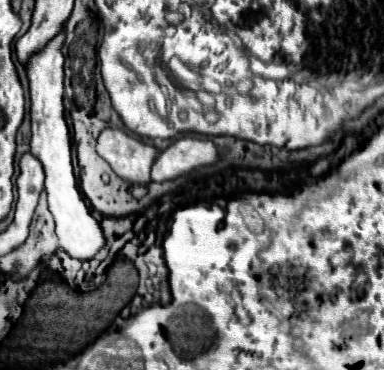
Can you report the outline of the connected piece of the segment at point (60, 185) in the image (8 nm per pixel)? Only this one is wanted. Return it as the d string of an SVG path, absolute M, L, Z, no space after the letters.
M65 33L57 35L41 55L33 55L27 67L29 87L31 87L31 155L35 155L45 171L45 191L49 197L49 211L57 223L59 247L65 249L71 257L79 261L91 259L103 245L105 237L99 223L91 217L73 175L71 165L71 139L69 127L65 123L65 107L63 107L63 55L61 43L65 41Z

